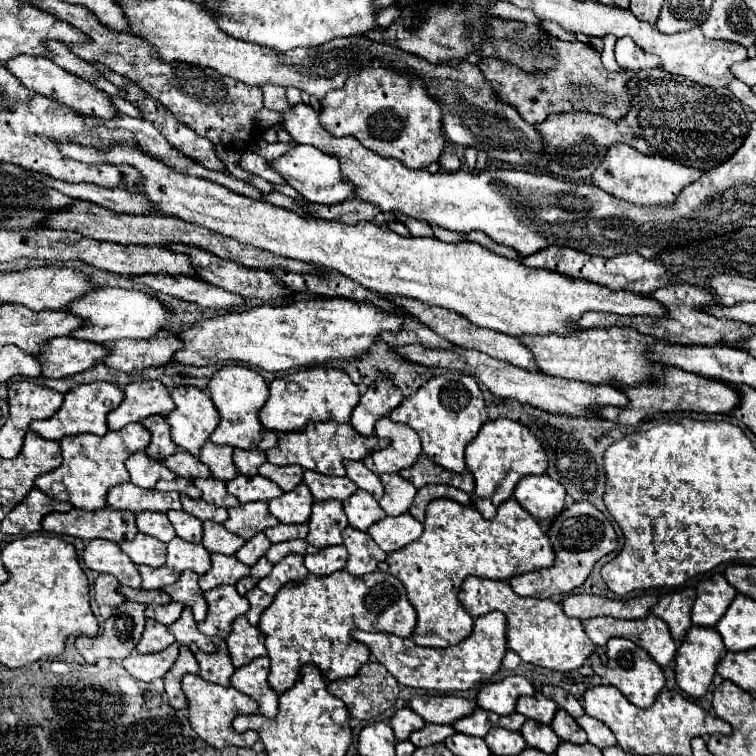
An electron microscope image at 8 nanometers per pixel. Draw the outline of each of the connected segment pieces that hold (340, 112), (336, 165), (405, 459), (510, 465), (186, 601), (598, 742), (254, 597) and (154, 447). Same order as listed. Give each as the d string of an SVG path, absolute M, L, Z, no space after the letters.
M368 66L354 78L344 82L344 88L332 90L320 102L320 124L332 136L354 136L366 148L384 158L398 158L412 170L422 170L436 162L446 146L442 134L442 112L434 98L426 94L422 82L410 82L406 74L394 74L384 66Z
M296 144L278 160L270 160L268 166L278 172L288 186L292 186L298 194L302 194L312 204L334 204L346 198L354 198L354 186L346 182L340 174L340 162L336 156L324 154L322 150L306 144Z
M380 418L374 428L376 436L386 436L390 438L390 446L384 450L372 452L364 458L364 464L374 472L374 474L384 474L384 472L400 472L408 466L414 464L414 460L420 456L420 438L418 434L404 426L396 424L390 418Z
M496 418L486 422L478 436L466 446L466 466L476 480L472 504L482 512L484 518L494 518L498 506L512 496L518 480L528 474L546 472L548 458L540 440L530 432L530 428L508 418Z
M192 570L182 572L178 582L174 582L170 586L164 586L162 590L168 592L174 602L190 606L192 612L194 612L194 620L196 622L202 622L206 618L208 604L206 604L204 596L202 596L202 590L198 586L198 574L196 572L192 572Z
M584 714L576 722L588 734L588 742L590 744L594 744L598 748L608 748L608 746L614 746L616 744L616 738L614 738L612 730L608 726L604 726L600 720L590 718L590 716Z
M252 588L248 594L246 594L248 602L250 602L250 610L246 612L246 618L252 626L258 626L258 620L260 620L260 614L272 604L272 596L264 594L260 588Z
M164 436L162 440L152 438L150 446L146 448L146 454L148 454L150 458L154 458L154 460L164 460L164 458L172 456L176 450L178 450L178 446L172 442L172 438L170 438L170 436Z

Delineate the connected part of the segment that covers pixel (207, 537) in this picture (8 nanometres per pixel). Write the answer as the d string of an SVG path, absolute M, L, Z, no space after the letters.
M210 520L204 522L204 540L202 546L214 554L236 554L236 550L244 544L244 540L232 532L228 532L222 524L214 524Z

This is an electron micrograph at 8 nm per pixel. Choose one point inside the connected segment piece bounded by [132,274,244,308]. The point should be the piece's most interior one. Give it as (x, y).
(187, 288)

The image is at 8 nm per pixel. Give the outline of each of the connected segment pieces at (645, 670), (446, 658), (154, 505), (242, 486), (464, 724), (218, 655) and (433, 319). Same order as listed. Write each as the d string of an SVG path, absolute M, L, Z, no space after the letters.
M610 638L606 644L606 656L608 662L604 672L604 682L616 686L634 706L650 708L658 692L664 688L664 674L660 666L650 658L650 654L628 638Z
M490 612L474 620L472 634L452 648L420 648L412 638L398 638L384 632L362 632L354 630L352 638L366 644L380 664L398 680L398 684L422 690L436 690L438 694L450 694L486 684L500 668L506 652L506 616Z
M132 482L118 484L108 490L106 498L108 506L114 510L130 510L138 512L168 512L168 510L182 510L180 494L178 492L158 492L134 486Z
M238 474L234 480L226 482L226 490L234 494L242 504L252 502L252 500L272 500L282 494L280 486L274 484L268 478L262 476L242 476Z
M476 708L470 716L456 720L452 726L454 726L456 732L470 734L470 736L480 736L480 738L484 738L488 734L488 730L492 728L492 724L486 716L486 710L482 710L482 708Z
M214 636L212 642L216 646L214 654L206 654L206 652L198 650L194 644L190 646L190 650L194 652L194 656L198 660L198 666L200 666L198 676L208 680L208 682L220 684L220 686L230 686L230 676L234 674L236 668L234 668L232 660L230 660L226 642L220 636Z
M382 296L386 300L390 300L394 306L398 306L400 310L404 310L406 314L414 316L416 320L420 320L424 326L428 326L430 330L434 330L438 336L442 336L444 340L456 344L456 346L462 346L462 348L470 348L470 350L480 350L492 358L498 358L498 360L504 360L504 362L510 362L518 368L524 368L524 370L530 370L530 372L538 372L536 364L534 364L534 356L530 354L530 350L526 346L520 344L518 338L514 336L508 336L508 334L502 334L502 332L496 332L496 330L488 330L488 328L478 328L474 326L472 322L468 322L464 316L458 316L456 312L452 310L446 310L446 308L440 308L440 306L426 306L418 300L412 300L412 298L400 298L400 296Z

